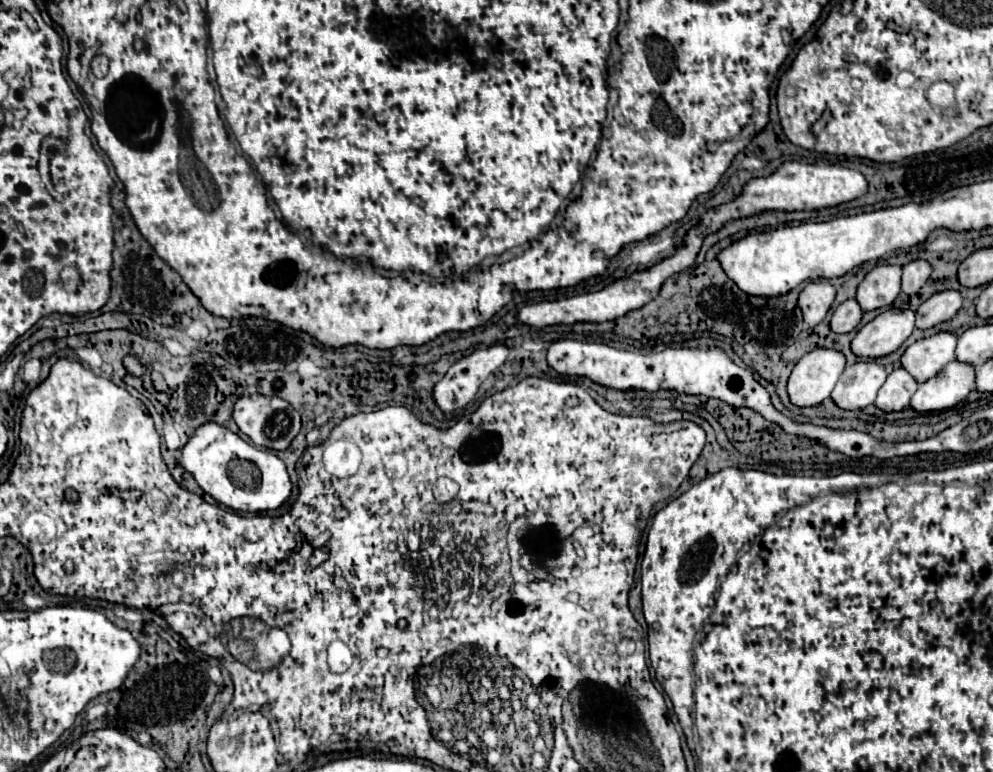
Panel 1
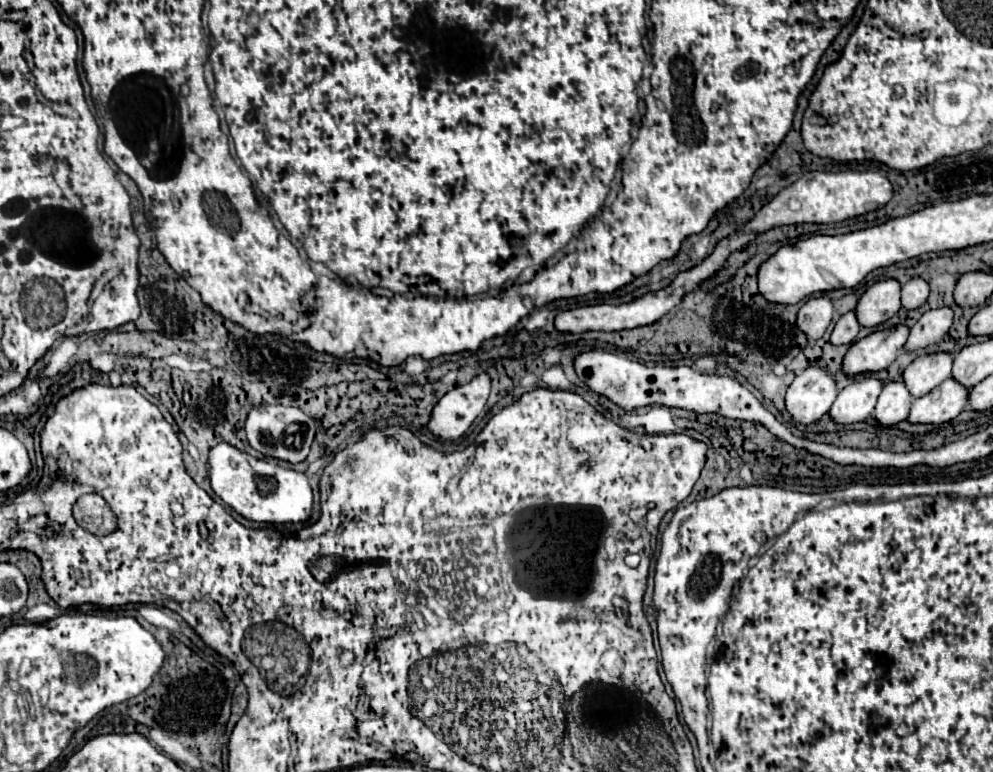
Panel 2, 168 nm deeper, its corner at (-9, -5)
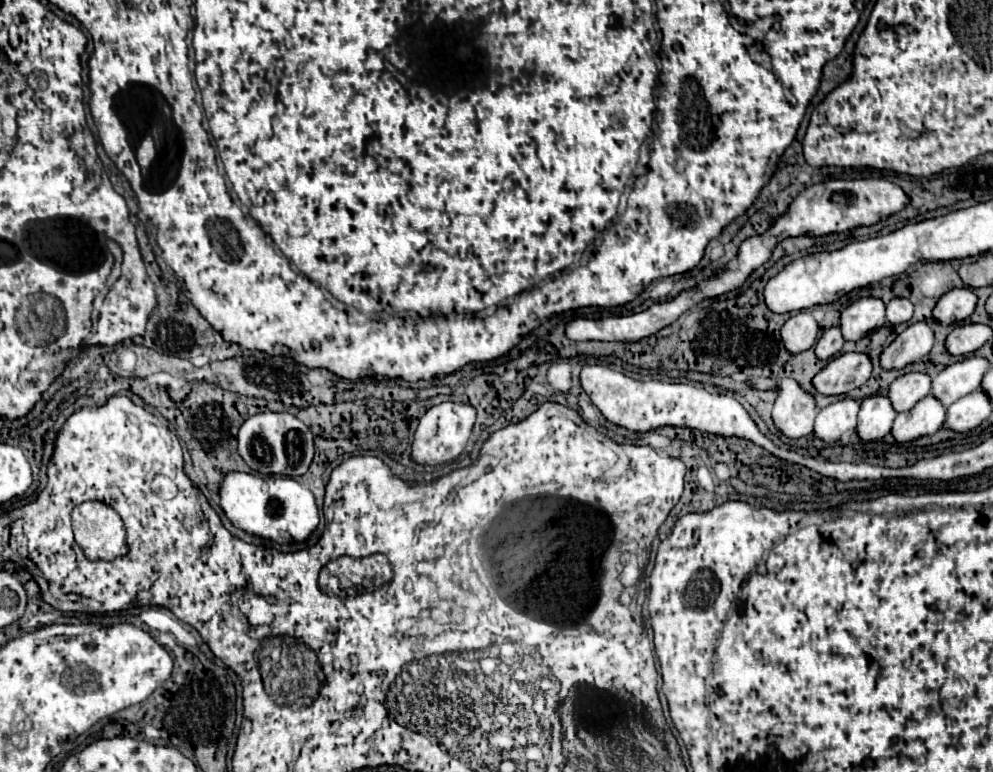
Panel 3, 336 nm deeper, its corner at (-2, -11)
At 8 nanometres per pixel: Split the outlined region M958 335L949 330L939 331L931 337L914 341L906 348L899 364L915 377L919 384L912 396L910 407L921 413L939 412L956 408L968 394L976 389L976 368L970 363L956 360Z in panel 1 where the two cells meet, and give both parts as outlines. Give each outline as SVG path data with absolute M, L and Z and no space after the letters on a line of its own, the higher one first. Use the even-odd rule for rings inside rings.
M949 330L914 341L906 348L899 364L915 377L918 384L931 379L950 361L956 360L958 335Z
M950 361L934 377L920 383L910 407L921 413L956 408L976 389L976 368L963 361Z

